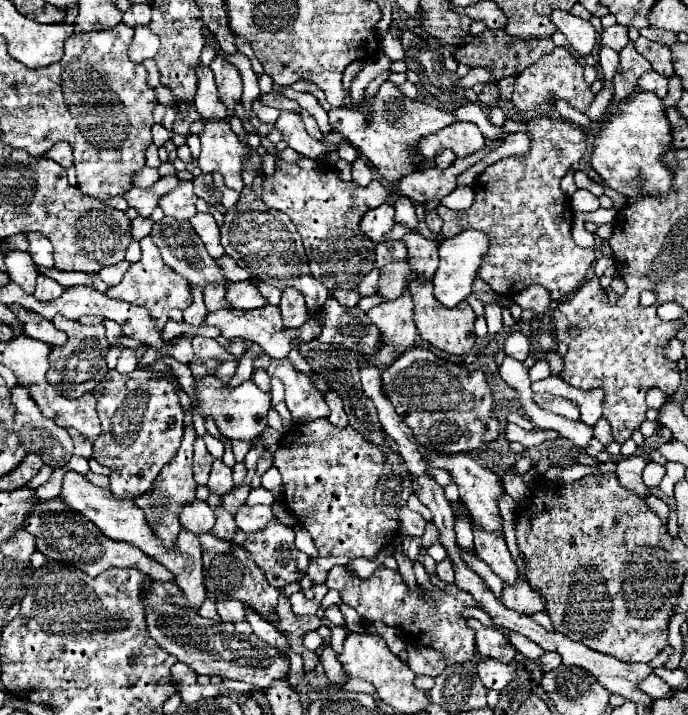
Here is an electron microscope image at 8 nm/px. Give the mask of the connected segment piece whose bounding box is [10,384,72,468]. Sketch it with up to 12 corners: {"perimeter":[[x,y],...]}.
{"perimeter":[[10,388],[14,430],[26,452],[62,468],[72,438],[44,418],[28,388]]}

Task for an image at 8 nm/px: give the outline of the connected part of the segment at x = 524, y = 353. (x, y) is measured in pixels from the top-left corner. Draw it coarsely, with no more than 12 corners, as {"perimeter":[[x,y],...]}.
{"perimeter":[[520,330],[510,334],[504,352],[516,360],[526,360],[530,340]]}

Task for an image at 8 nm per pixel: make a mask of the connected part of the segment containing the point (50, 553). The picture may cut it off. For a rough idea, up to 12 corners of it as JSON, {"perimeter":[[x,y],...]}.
{"perimeter":[[60,498],[40,500],[24,528],[46,558],[92,578],[136,568],[174,582],[132,544],[106,538]]}

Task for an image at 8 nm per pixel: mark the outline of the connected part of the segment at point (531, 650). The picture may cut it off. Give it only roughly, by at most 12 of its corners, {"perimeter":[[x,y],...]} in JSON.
{"perimeter":[[510,634],[510,642],[520,654],[538,660],[544,654],[536,642]]}

